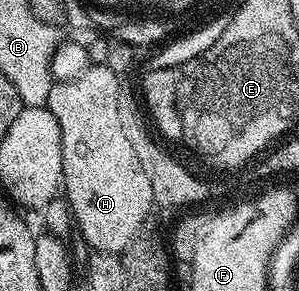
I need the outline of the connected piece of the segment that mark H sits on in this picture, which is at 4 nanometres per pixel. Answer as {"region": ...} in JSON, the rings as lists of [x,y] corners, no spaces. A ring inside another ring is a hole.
{"region":[[[90,65],[72,80],[53,82],[46,104],[61,126],[62,191],[72,205],[78,235],[80,231],[92,251],[108,251],[112,255],[120,255],[141,234],[144,211],[148,211],[150,201],[150,180],[144,179],[142,161],[138,161],[138,153],[134,153],[132,136],[122,114],[120,83],[121,76],[107,66]]]}

